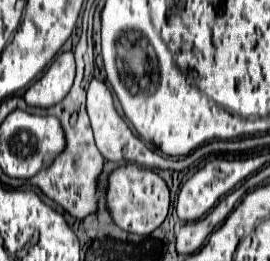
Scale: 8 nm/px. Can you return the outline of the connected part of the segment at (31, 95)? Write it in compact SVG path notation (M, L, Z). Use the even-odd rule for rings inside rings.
M61 52L47 68L47 72L27 88L23 98L29 106L39 106L39 108L55 106L69 94L73 78L75 78L73 52Z

